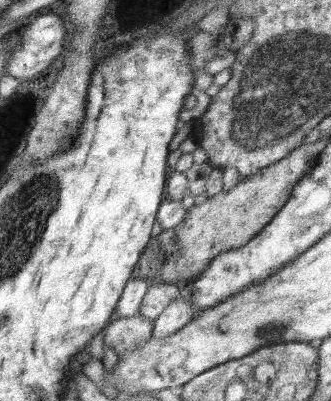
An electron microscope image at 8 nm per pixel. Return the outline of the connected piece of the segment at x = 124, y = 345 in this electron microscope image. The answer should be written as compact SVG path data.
M133 315L111 322L104 330L104 345L118 355L129 348L135 348L152 337L154 321L143 315Z

